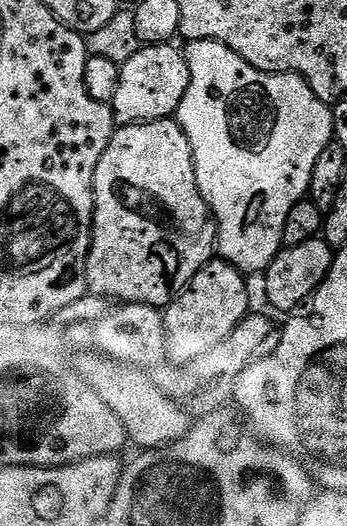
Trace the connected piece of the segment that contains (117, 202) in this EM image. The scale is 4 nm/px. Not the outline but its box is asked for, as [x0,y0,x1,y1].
[86,119,218,310]

